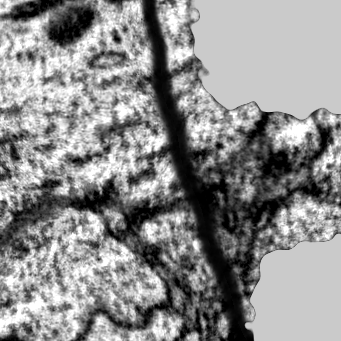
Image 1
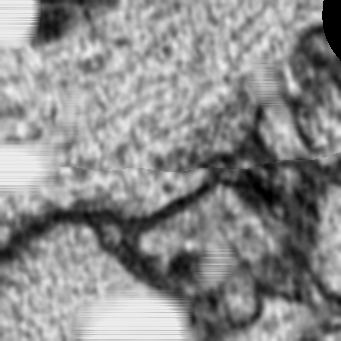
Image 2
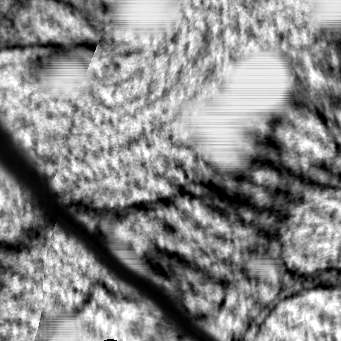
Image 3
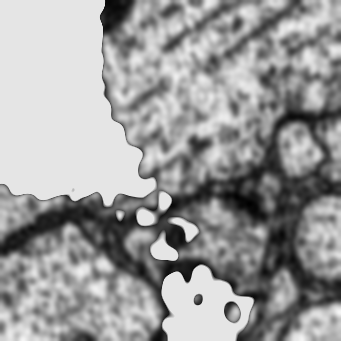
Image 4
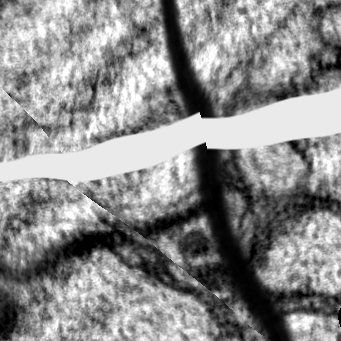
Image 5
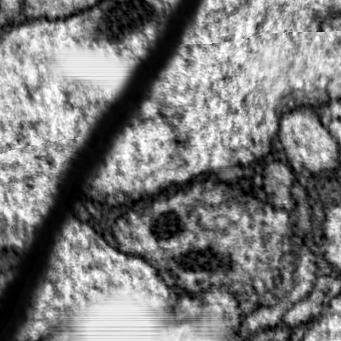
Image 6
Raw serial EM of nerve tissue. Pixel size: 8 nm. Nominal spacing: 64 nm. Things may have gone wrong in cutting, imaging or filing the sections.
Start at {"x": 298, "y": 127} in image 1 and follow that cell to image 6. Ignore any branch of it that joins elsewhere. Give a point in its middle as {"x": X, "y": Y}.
{"x": 311, "y": 149}

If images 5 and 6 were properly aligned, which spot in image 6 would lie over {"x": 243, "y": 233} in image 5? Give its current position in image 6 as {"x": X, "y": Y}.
{"x": 296, "y": 201}

